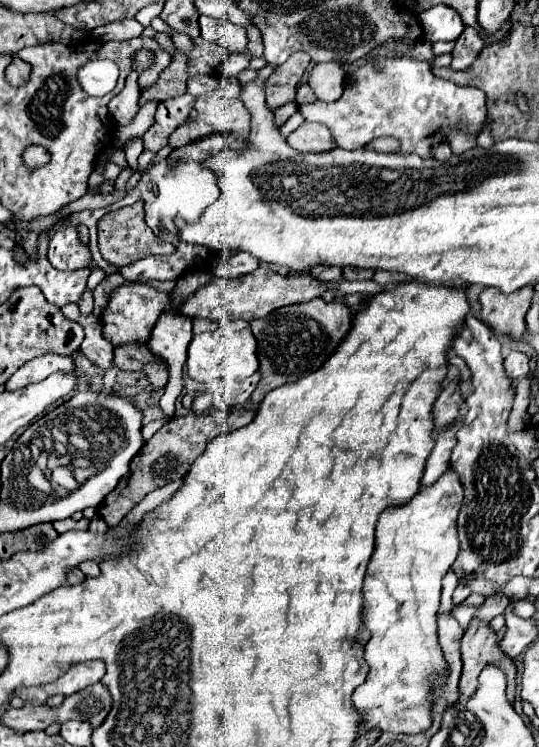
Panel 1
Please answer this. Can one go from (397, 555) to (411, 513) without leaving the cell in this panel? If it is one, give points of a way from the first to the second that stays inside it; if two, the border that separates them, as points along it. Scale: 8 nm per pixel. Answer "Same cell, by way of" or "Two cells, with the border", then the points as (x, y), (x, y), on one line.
Same cell, by way of (404, 533)

